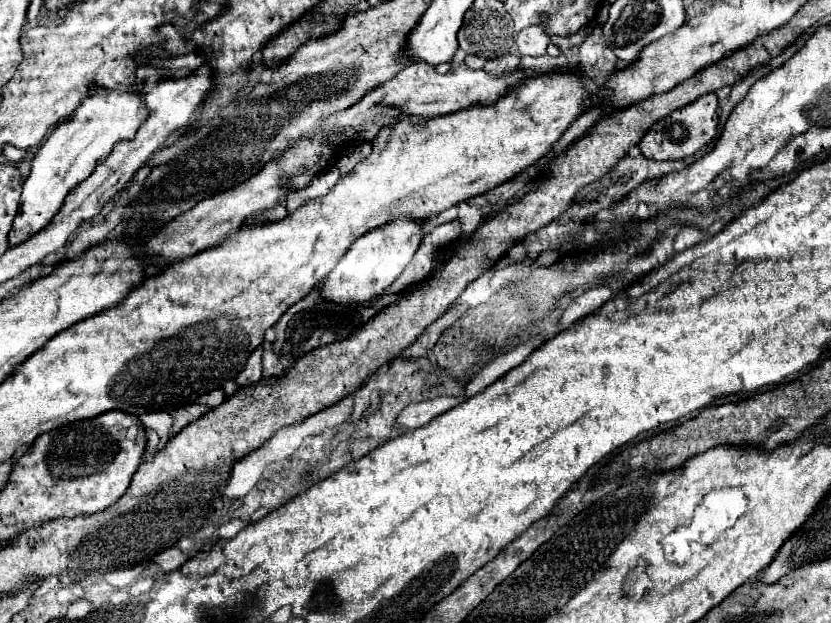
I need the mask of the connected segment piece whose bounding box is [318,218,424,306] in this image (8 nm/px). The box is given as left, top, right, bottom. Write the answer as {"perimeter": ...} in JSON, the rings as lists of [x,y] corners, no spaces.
{"perimeter":[[[400,218],[392,224],[386,224],[384,228],[360,236],[338,262],[338,266],[330,272],[330,276],[326,276],[326,280],[318,286],[322,302],[354,306],[384,294],[384,290],[402,274],[402,270],[410,264],[414,252],[418,250],[424,236],[420,224],[422,222],[414,218]]]}

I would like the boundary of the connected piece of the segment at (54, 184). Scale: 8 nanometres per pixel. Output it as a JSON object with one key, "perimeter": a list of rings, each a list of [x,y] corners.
{"perimeter":[[[106,92],[86,98],[72,114],[72,118],[62,122],[36,152],[32,160],[32,172],[24,182],[20,212],[16,214],[12,230],[8,234],[10,244],[20,244],[40,232],[60,210],[70,190],[90,176],[90,172],[96,168],[96,162],[108,156],[114,144],[132,140],[148,114],[150,110],[146,108],[144,94],[138,92]]]}

